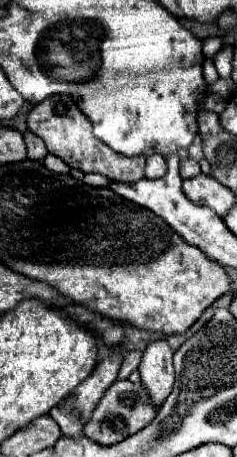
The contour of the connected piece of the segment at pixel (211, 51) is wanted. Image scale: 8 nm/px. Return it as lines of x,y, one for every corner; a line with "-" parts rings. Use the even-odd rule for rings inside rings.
209,37
209,39
205,39
203,41
203,55
207,57
207,59
211,59
211,57
215,57
215,53
221,49
221,39
219,37

